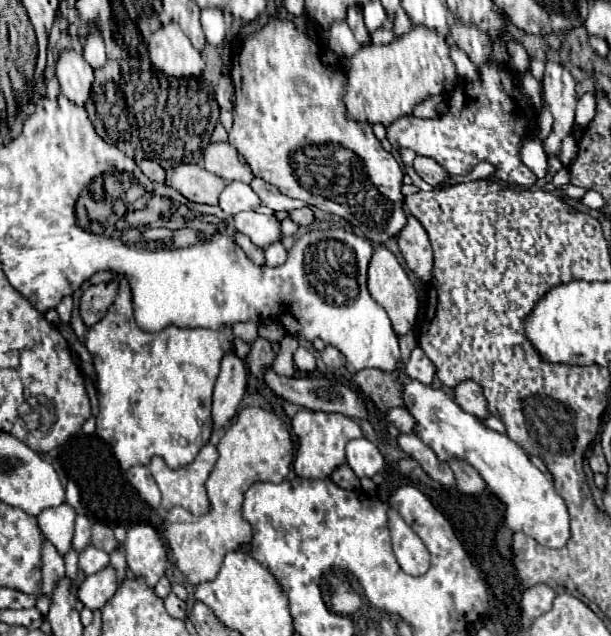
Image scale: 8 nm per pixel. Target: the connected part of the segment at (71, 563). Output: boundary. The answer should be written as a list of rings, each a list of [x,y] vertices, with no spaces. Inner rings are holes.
[[[73,547],[65,555],[65,569],[67,569],[67,575],[71,575],[71,581],[75,581],[75,575],[77,575],[77,551]]]

